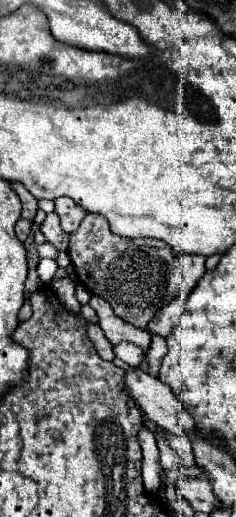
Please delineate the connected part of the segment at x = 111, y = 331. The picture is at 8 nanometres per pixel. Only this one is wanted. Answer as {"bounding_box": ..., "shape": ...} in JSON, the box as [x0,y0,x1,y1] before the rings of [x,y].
{"bounding_box":[88,295,150,355],"shape":[[[92,295],[88,305],[98,313],[100,327],[112,345],[118,345],[120,341],[130,341],[130,343],[138,345],[140,349],[144,349],[144,355],[148,353],[148,349],[150,349],[150,333],[148,331],[138,329],[138,327],[122,321],[120,317],[114,317],[114,311],[110,309],[110,305],[98,295]]]}

